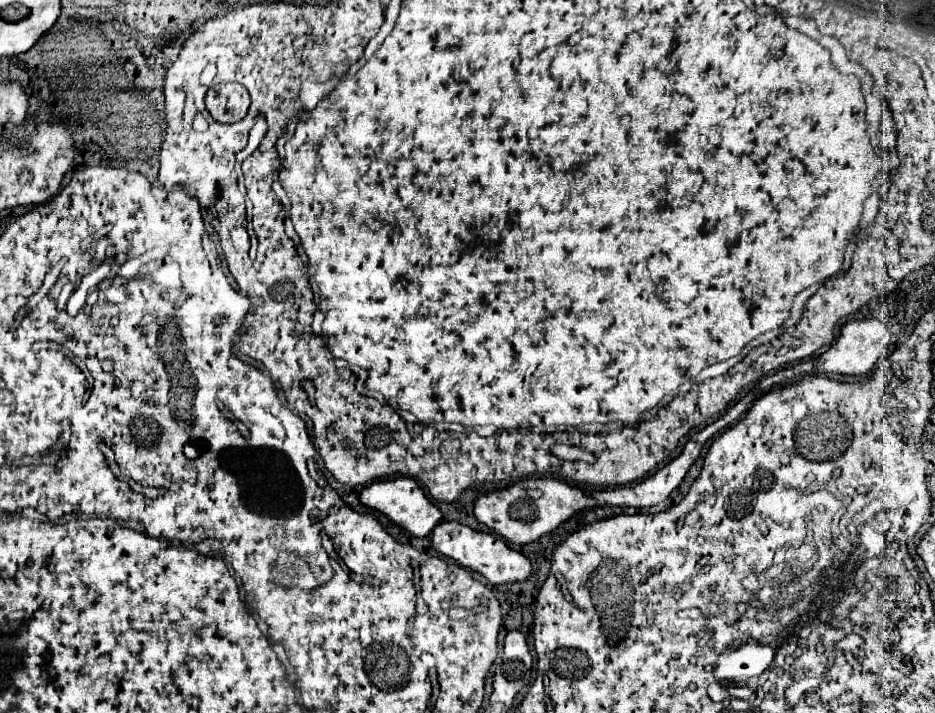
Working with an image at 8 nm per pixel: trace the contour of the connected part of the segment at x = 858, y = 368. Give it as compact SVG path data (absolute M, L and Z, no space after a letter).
M850 320L842 326L840 338L818 358L816 372L818 374L838 374L838 376L862 376L868 374L876 360L888 350L890 332L880 320Z

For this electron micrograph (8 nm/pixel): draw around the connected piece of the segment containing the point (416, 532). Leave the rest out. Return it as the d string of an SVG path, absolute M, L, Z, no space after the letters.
M400 476L400 478L392 478L392 480L380 480L370 484L368 488L362 490L360 494L360 502L366 504L368 508L380 510L382 514L386 514L392 522L400 524L402 528L406 528L412 536L424 538L430 536L432 530L442 522L442 512L438 506L434 506L422 492L422 488L416 484L414 478L408 476Z

